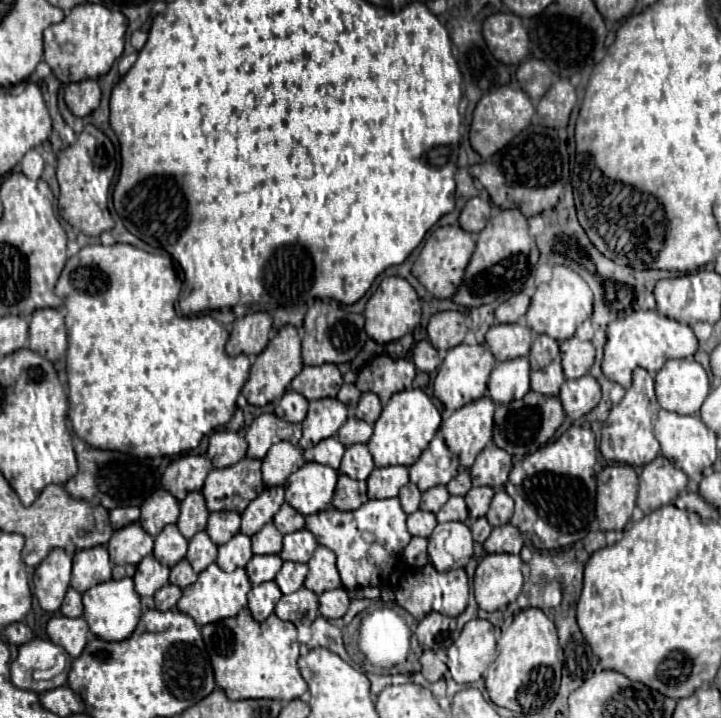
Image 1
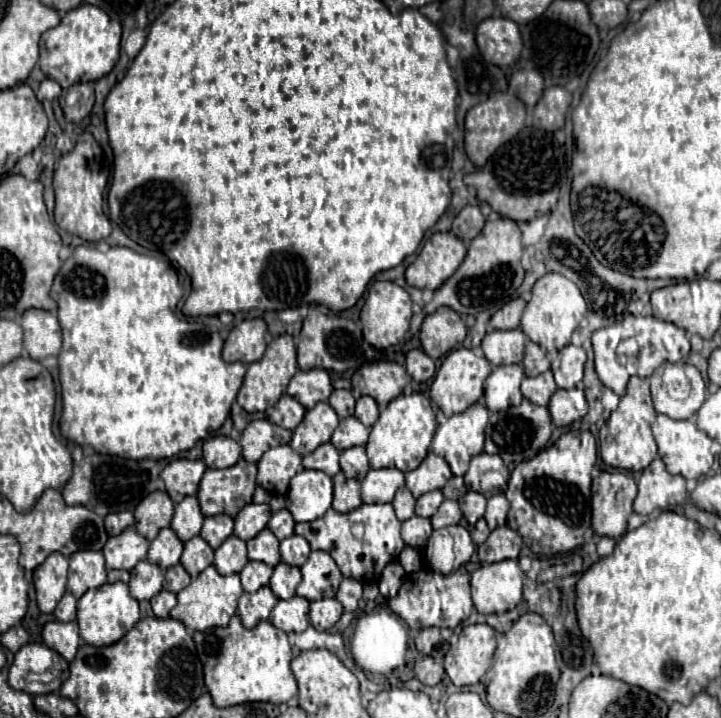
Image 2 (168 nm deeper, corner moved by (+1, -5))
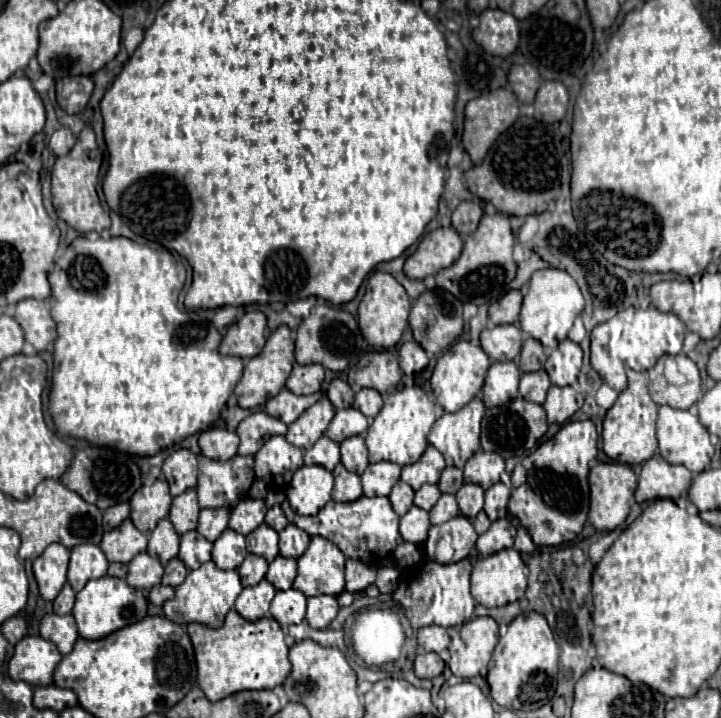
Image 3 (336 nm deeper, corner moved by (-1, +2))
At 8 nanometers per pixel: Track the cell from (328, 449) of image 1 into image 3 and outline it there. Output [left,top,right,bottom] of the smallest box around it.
[305,436,341,470]

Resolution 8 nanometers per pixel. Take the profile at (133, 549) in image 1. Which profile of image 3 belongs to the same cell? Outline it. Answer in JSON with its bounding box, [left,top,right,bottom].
[101,520,147,564]

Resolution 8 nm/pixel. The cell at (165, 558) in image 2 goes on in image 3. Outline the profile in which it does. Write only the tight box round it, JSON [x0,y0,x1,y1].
[147,520,179,566]

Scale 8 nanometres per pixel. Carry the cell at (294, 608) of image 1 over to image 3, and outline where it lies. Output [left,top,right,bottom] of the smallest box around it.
[271,588,305,628]

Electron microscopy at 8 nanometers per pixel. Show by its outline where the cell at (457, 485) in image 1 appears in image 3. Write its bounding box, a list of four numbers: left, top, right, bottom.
[437,468,463,494]

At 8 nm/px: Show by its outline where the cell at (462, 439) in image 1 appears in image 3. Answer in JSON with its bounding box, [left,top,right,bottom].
[429,398,485,468]

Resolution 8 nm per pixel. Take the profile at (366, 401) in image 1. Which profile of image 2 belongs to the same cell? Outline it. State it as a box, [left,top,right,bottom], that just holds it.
[355,397,379,427]

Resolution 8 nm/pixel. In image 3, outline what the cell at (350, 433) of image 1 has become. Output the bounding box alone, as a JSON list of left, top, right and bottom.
[325,408,369,442]

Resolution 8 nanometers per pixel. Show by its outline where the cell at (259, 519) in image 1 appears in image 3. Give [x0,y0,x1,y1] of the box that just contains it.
[229,498,267,536]

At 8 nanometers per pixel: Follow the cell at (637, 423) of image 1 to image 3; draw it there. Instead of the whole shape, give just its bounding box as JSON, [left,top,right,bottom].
[602,372,659,464]

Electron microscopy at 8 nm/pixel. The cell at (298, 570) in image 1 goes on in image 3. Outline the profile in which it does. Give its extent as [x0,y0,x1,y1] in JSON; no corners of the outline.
[267,556,297,590]

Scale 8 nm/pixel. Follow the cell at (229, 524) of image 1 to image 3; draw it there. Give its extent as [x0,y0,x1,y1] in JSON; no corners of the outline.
[197,508,229,542]

